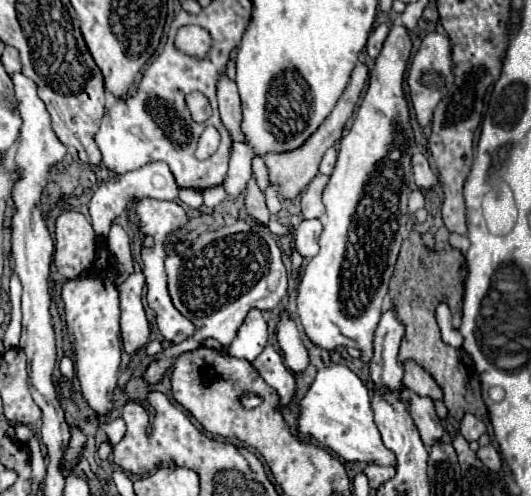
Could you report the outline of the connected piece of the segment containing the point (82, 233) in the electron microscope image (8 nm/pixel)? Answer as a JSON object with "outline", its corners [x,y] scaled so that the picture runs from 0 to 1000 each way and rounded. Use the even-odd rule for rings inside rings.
{"outline":[[[143,423],[117,427],[105,440],[102,532],[109,548],[124,560],[147,560],[158,552],[173,528],[181,508],[181,472],[162,444],[158,431]]]}

